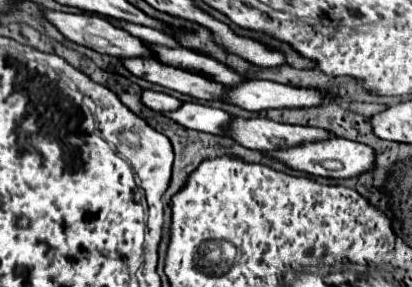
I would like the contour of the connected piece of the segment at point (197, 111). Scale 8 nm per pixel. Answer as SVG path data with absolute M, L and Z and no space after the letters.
M184 103L172 113L162 113L168 119L176 121L178 125L186 129L196 129L196 131L206 131L206 133L216 133L222 135L222 129L230 123L232 115L228 115L222 109L206 107L200 103Z

